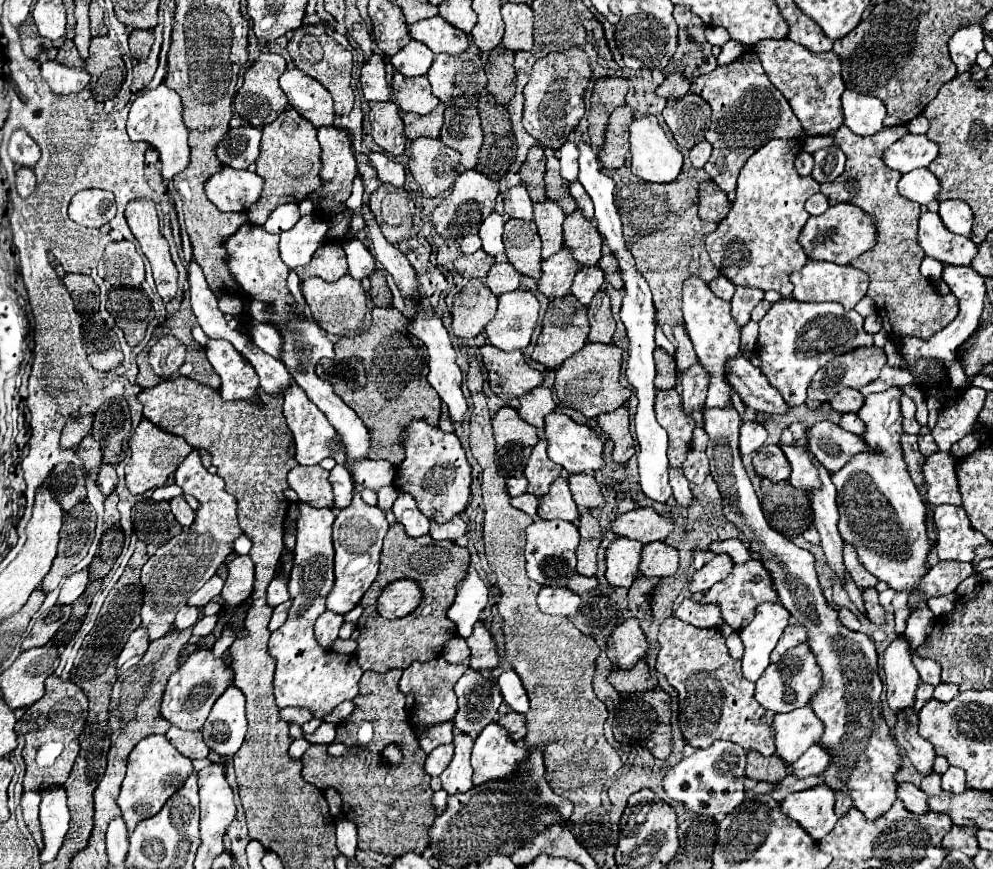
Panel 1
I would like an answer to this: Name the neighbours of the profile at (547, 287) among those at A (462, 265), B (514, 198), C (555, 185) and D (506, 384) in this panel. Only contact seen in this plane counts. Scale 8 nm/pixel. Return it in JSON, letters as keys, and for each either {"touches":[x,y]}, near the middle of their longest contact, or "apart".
{"A":"apart","B":"apart","C":"apart","D":"apart"}

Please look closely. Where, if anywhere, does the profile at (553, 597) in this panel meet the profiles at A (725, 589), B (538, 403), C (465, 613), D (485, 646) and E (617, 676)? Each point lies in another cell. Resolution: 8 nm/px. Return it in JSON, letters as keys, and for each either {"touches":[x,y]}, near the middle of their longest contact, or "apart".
{"A":"apart","B":"apart","C":"apart","D":"apart","E":"apart"}

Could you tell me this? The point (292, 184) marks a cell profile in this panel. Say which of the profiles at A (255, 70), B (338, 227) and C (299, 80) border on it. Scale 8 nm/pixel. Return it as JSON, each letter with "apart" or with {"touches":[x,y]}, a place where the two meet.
{"A":{"touches":[276,117]},"B":{"touches":[320,164]},"C":{"touches":[303,117]}}

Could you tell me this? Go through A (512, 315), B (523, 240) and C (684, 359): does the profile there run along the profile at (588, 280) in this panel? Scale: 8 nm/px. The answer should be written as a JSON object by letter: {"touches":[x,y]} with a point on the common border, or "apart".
{"A":"apart","B":"apart","C":"apart"}

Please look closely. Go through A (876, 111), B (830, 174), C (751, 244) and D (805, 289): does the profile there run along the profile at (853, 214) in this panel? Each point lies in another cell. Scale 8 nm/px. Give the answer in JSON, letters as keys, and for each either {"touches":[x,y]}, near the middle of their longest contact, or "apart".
{"A":"apart","B":"apart","C":{"touches":[798,241]},"D":{"touches":[829,261]}}

